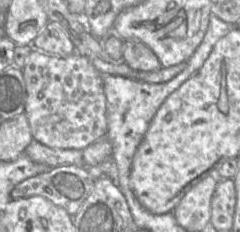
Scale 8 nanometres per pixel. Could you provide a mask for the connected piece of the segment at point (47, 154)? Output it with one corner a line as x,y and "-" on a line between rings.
34,138
26,147
25,154
34,162
51,168
63,165
82,165
83,150
51,148

